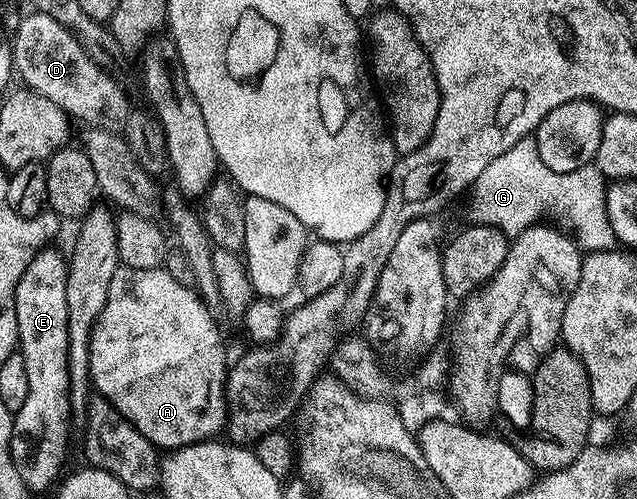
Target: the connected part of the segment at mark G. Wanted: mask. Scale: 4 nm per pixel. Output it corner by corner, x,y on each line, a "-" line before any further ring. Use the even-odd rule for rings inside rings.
535,138
520,139
518,145
506,149
502,157
490,161
476,178
476,216
482,223
489,223
509,237
523,233
528,227
541,222
547,211
561,215
574,232
585,252
607,251
617,246
618,240
608,220
606,209
606,180
591,166
579,171
558,173
542,161

